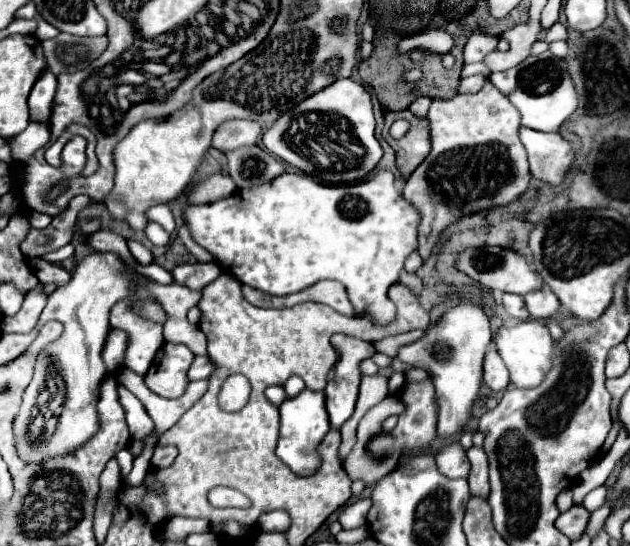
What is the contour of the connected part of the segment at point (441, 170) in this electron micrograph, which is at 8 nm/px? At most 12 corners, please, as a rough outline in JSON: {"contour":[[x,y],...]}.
{"contour":[[489,80],[435,99],[403,197],[419,255],[531,181],[521,115]]}

